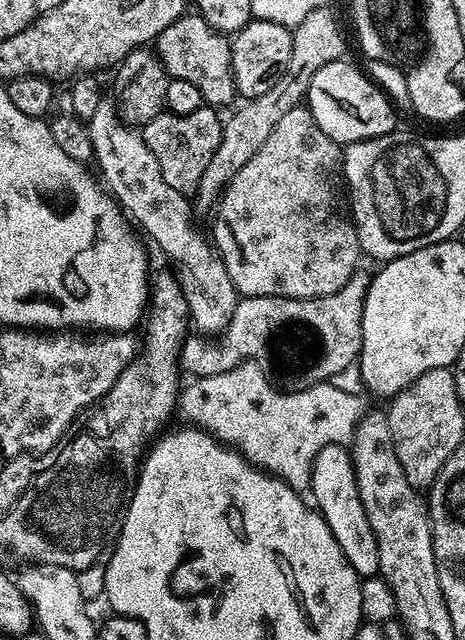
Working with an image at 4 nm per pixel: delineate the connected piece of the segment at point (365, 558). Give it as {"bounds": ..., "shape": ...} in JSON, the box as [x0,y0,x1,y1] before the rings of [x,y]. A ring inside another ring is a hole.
{"bounds":[309,451,381,579],"shape":[[[326,451],[319,453],[312,465],[309,493],[315,496],[316,502],[314,501],[314,504],[317,506],[319,514],[325,519],[329,531],[333,531],[333,539],[337,539],[337,547],[341,547],[345,559],[349,559],[349,567],[353,567],[353,571],[360,579],[378,577],[381,555],[377,555],[377,539],[373,535],[373,527],[369,525],[369,519],[359,498],[359,491],[355,482],[355,467],[351,464],[350,452]]]}

